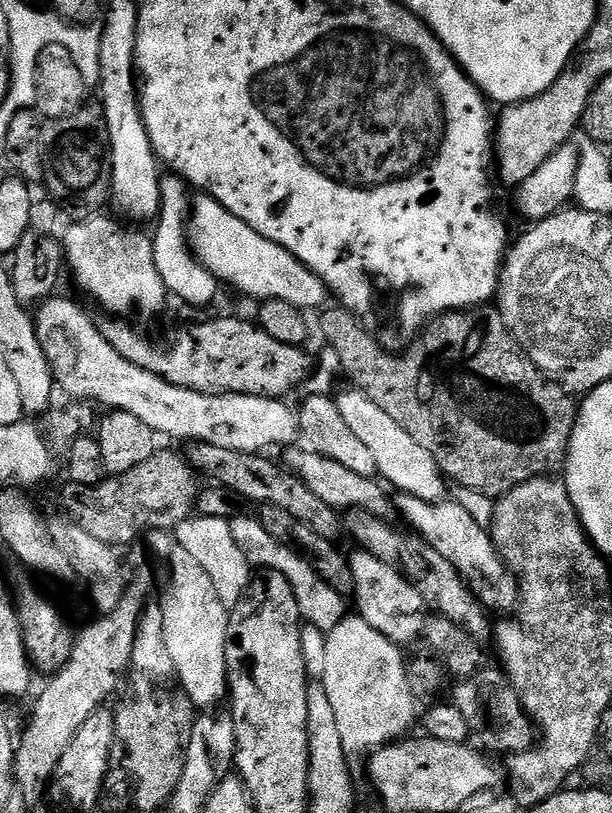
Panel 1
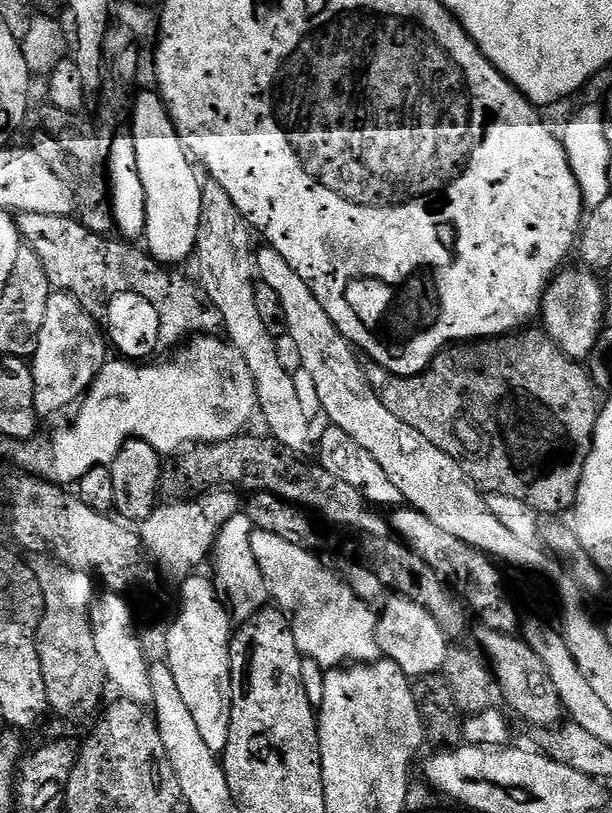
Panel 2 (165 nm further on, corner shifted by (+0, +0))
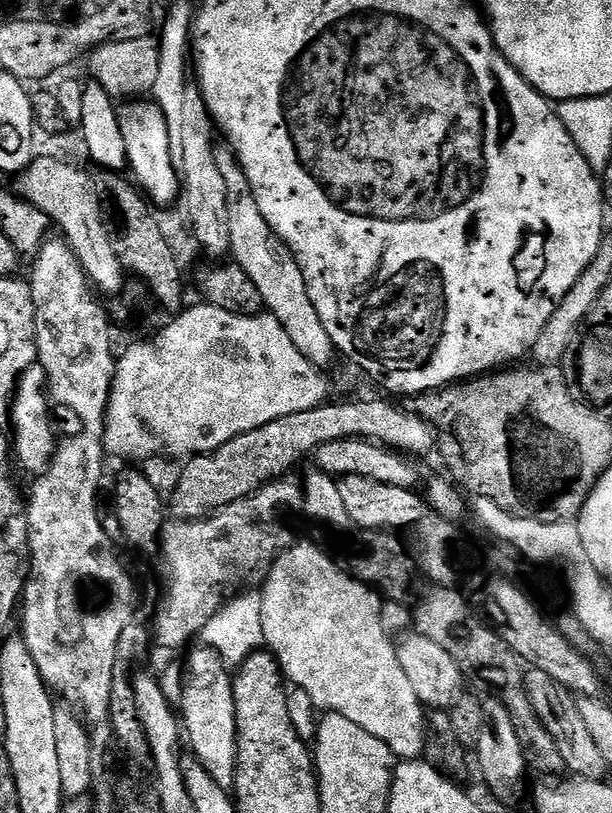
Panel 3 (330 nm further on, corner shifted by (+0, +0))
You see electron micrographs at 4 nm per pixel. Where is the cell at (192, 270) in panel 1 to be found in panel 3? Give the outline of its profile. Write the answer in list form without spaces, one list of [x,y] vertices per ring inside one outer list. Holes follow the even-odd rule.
[[[138,98],[135,100],[130,100],[127,101],[126,103],[123,103],[119,107],[119,125],[122,129],[122,136],[126,141],[126,150],[127,150],[127,158],[128,158],[128,163],[127,165],[129,166],[129,169],[132,168],[134,174],[132,173],[133,179],[135,180],[135,183],[145,192],[145,195],[155,204],[158,206],[170,206],[175,203],[174,198],[176,199],[179,197],[182,184],[179,179],[179,171],[176,165],[176,160],[174,157],[174,153],[172,151],[172,148],[169,146],[169,134],[172,131],[170,127],[170,122],[165,118],[165,115],[162,114],[162,110],[159,106],[155,104],[155,101],[146,99],[146,98]]]

